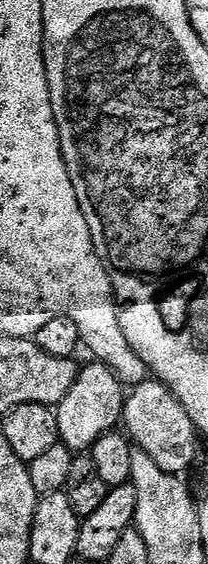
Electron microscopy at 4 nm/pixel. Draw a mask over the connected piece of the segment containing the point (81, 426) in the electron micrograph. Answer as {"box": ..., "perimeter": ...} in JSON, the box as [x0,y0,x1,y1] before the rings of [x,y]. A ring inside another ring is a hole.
{"box":[56,363,126,451],"perimeter":[[[92,363],[78,372],[71,391],[56,406],[59,423],[59,441],[74,451],[92,450],[94,443],[104,433],[114,432],[118,428],[125,412],[126,390],[121,381],[106,365]]]}

